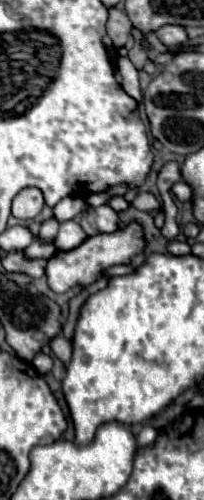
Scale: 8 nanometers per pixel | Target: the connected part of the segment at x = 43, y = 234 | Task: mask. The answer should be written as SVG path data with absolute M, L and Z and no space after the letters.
M54 217L43 222L38 236L48 242L54 242L59 230L59 223Z

